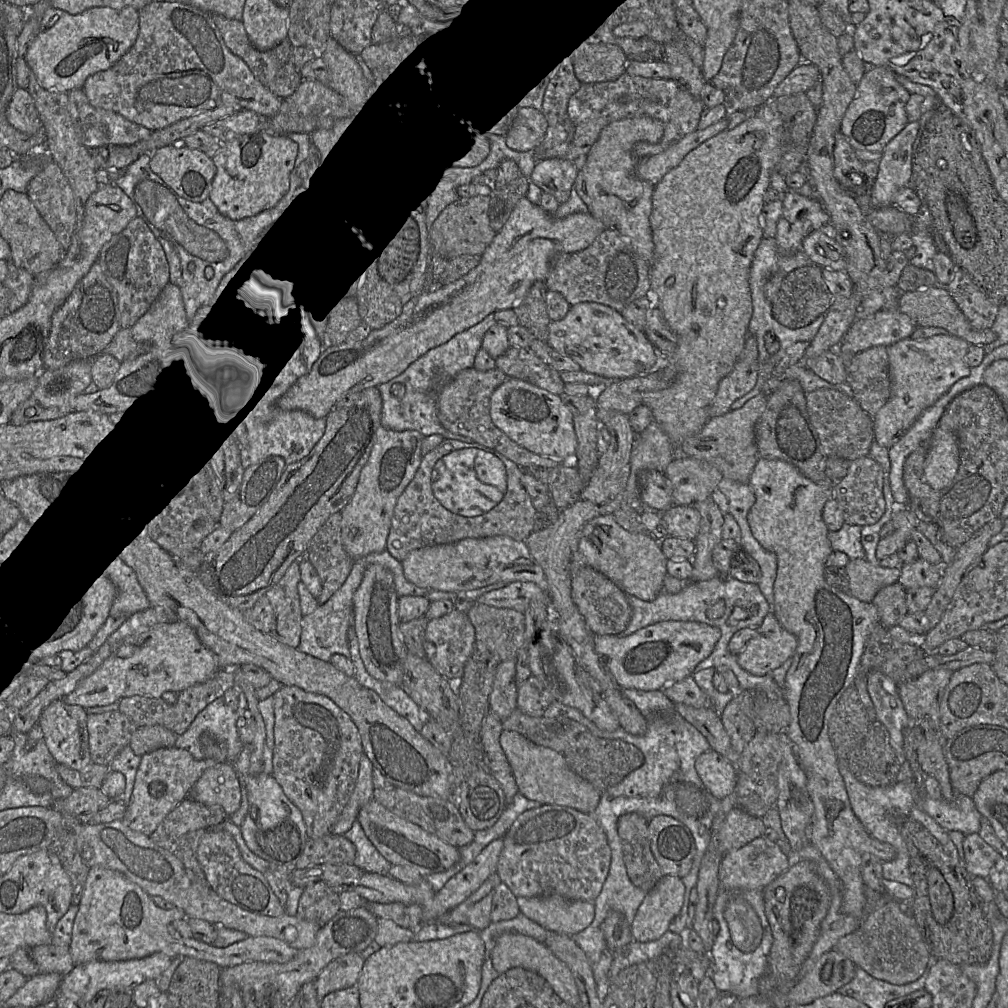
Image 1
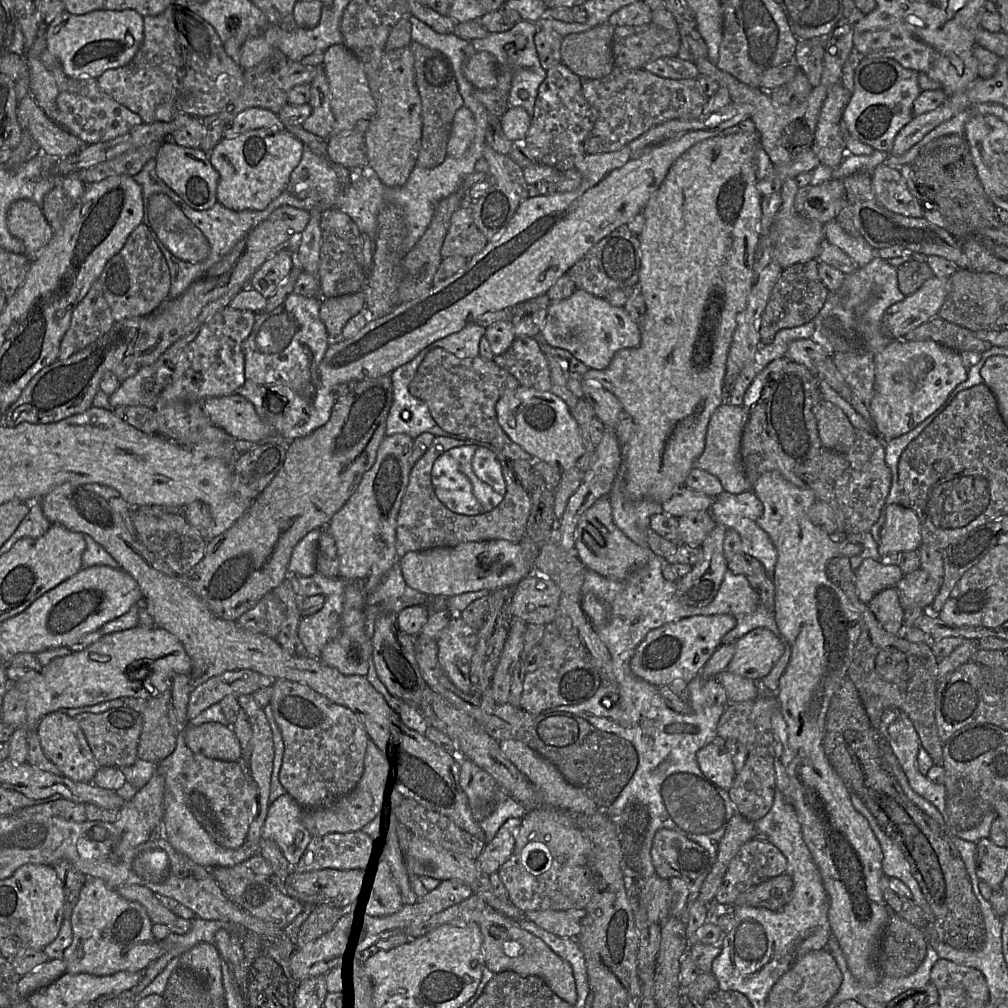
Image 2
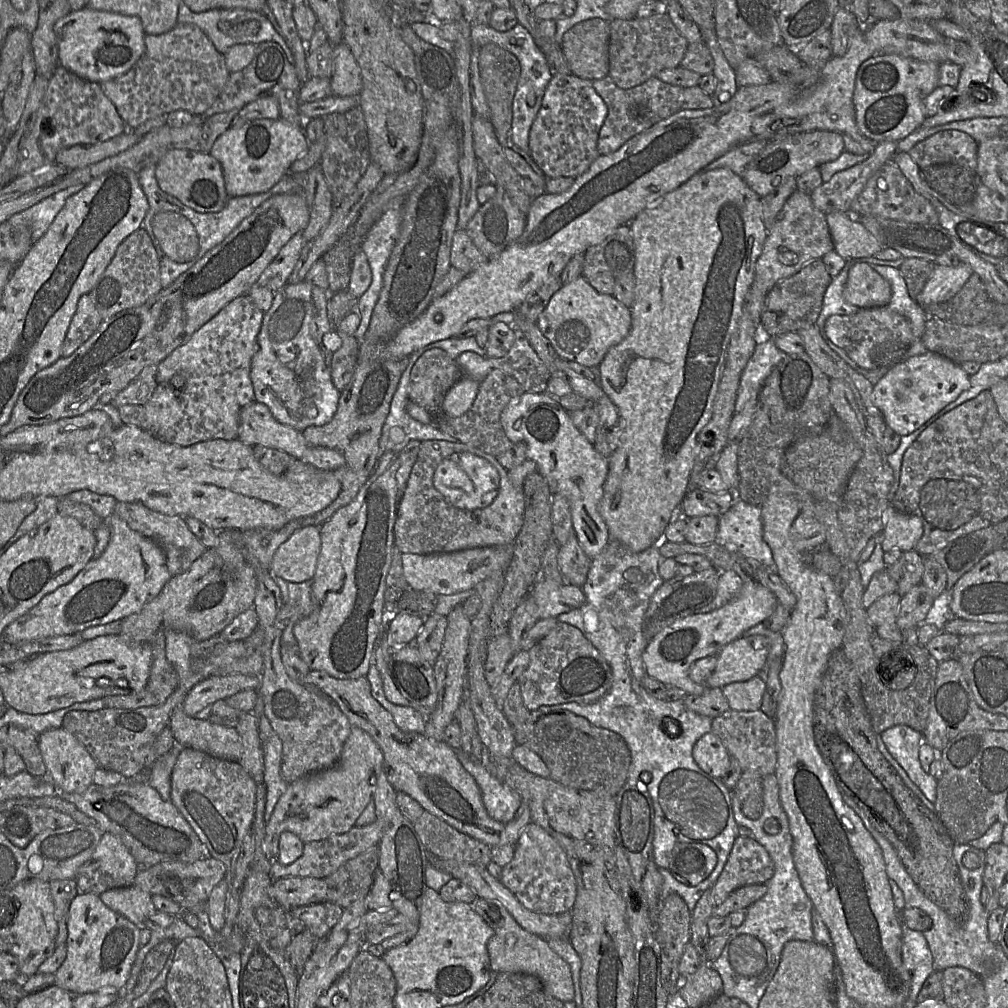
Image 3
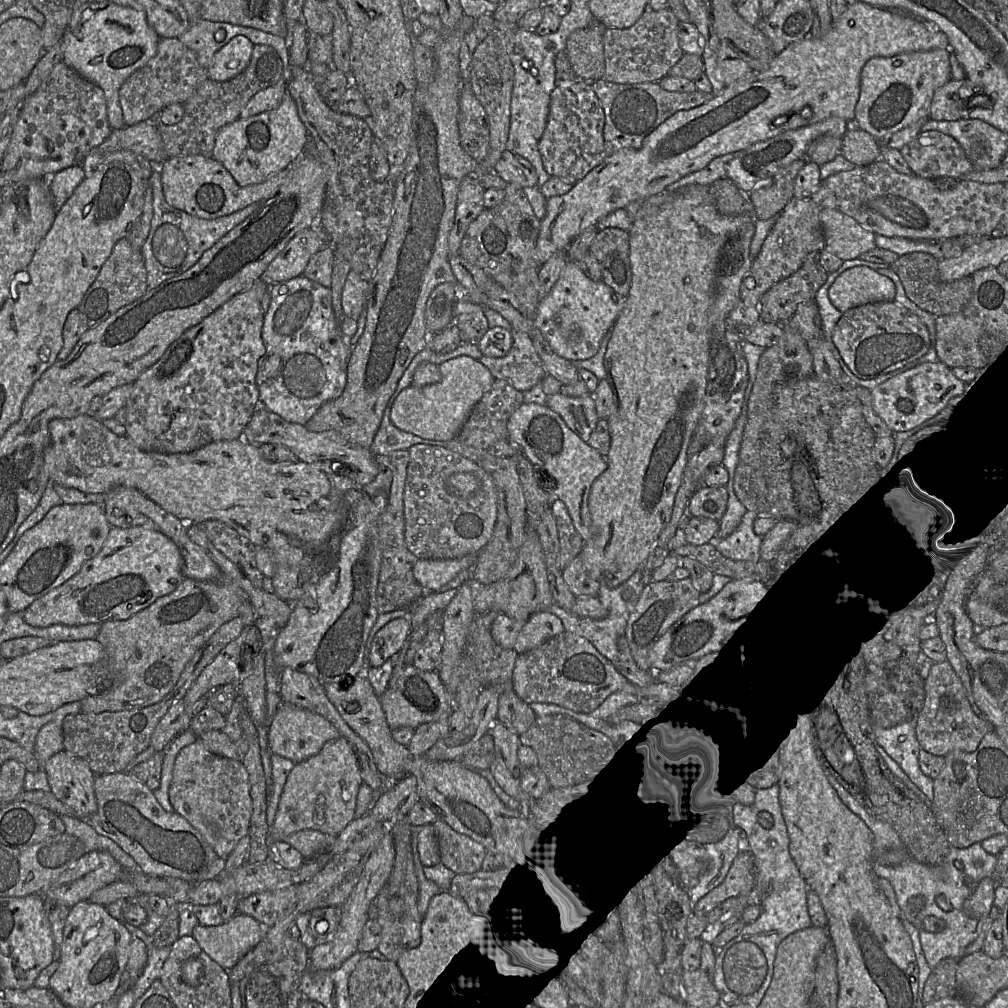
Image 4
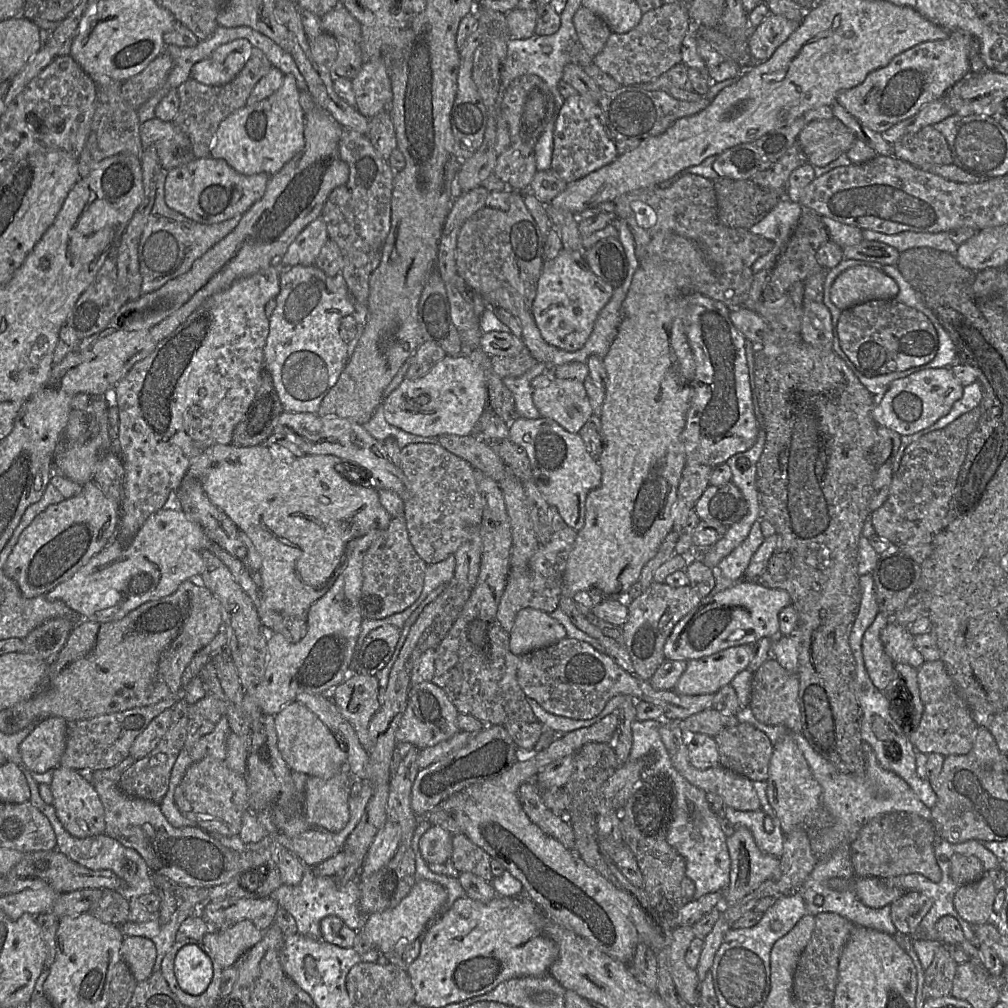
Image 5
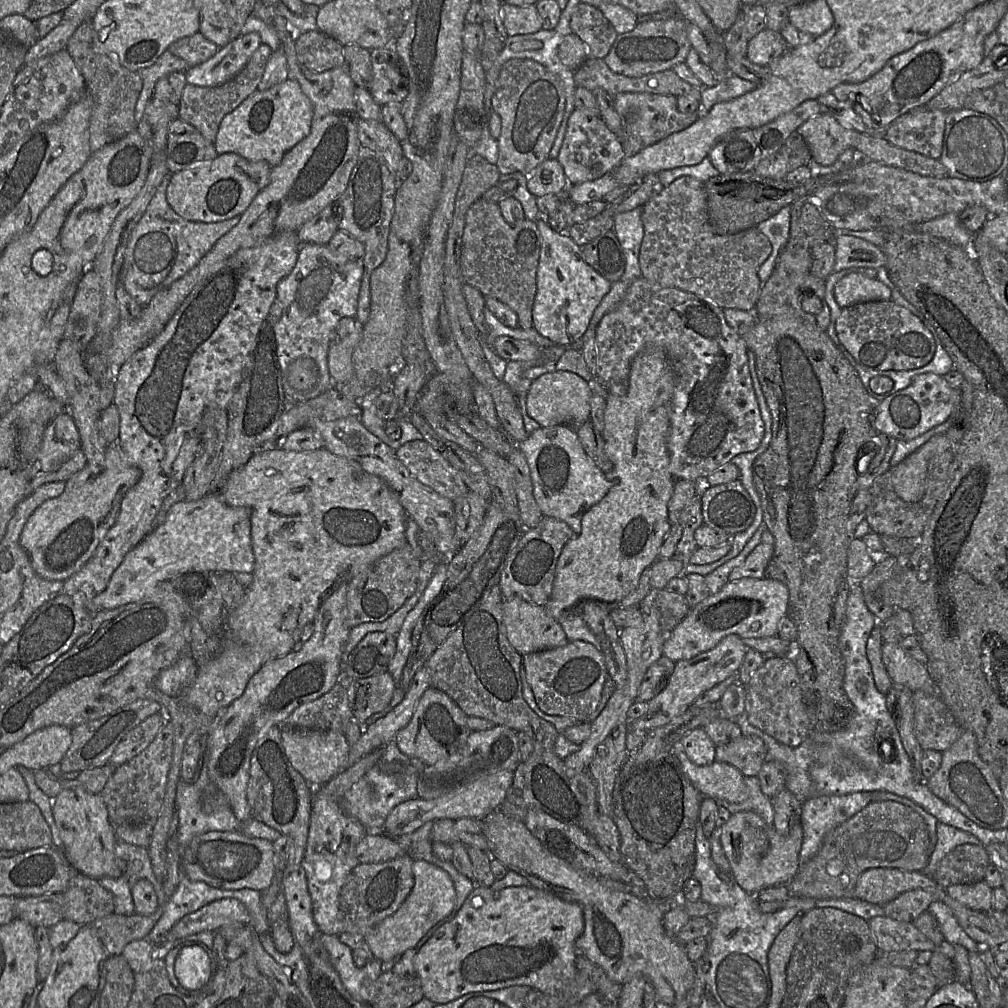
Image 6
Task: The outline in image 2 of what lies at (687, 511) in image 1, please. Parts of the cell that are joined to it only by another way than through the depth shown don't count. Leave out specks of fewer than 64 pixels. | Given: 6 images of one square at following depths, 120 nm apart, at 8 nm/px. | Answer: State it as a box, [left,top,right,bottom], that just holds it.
[678,511,714,548]

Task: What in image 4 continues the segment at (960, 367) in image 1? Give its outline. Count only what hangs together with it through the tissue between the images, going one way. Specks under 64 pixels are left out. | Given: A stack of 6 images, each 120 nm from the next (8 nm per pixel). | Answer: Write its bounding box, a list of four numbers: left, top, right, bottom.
[871,362,966,432]

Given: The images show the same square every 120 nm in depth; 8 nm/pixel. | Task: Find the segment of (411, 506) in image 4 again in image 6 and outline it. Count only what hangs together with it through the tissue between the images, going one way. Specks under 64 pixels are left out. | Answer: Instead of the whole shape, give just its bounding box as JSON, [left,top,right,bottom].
[396,440,469,501]

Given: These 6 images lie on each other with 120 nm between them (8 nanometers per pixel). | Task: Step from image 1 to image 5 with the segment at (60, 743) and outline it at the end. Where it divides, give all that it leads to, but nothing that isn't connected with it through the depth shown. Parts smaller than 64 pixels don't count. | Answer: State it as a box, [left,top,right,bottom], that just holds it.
[50,765,105,838]

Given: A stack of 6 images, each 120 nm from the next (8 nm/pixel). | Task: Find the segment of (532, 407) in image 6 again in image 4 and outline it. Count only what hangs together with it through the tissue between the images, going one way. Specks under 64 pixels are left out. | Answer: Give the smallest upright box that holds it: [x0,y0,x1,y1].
[545,393,598,442]

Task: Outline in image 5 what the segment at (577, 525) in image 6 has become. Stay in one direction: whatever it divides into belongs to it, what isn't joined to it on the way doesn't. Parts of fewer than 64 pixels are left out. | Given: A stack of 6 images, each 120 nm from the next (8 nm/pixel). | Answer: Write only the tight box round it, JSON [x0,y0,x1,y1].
[508,416,602,533]

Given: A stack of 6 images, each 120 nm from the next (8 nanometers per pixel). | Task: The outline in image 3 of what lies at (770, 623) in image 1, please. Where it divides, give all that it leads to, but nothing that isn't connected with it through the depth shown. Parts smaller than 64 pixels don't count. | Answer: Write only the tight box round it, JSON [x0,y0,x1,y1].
[706,636,770,688]

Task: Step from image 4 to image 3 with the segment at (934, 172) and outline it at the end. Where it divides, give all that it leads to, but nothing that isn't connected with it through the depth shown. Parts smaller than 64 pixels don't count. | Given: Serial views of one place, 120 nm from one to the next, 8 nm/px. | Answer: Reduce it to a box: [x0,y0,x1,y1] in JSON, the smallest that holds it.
[908,130,978,173]

